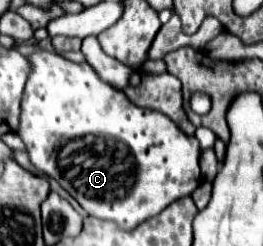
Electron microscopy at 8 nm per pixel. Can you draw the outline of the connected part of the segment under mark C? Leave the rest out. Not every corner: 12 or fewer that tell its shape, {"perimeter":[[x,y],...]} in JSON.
{"perimeter":[[29,56],[17,134],[133,230],[201,184],[199,142],[87,62]]}

